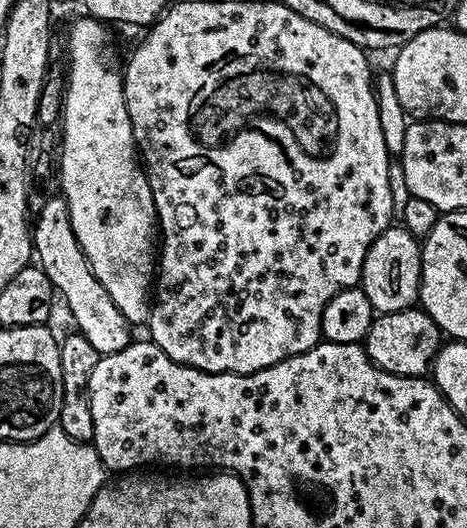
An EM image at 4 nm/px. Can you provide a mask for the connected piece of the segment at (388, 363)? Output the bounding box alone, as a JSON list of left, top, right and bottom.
[364,307,444,377]

